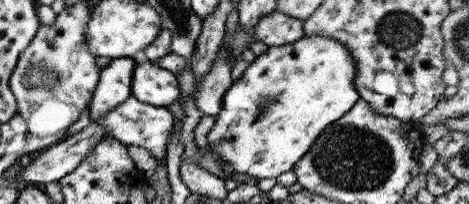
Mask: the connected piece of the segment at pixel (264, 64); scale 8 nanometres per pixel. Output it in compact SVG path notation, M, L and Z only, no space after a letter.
M303 36L294 42L286 43L282 46L268 46L268 48L269 49L264 54L255 57L242 72L241 76L233 80L230 88L224 91L220 112L215 116L216 122L214 122L214 126L212 126L212 128L208 130L208 134L206 134L206 143L208 143L207 146L210 153L218 155L224 163L228 163L234 175L245 174L255 179L276 179L276 176L287 171L292 171L294 164L310 150L316 138L322 134L322 130L326 129L326 126L330 126L332 122L336 122L340 116L344 116L344 114L348 112L348 109L352 108L352 104L360 100L358 92L354 91L353 78L355 77L355 62L353 62L349 50L337 40L324 38L323 36L313 36L312 38Z

